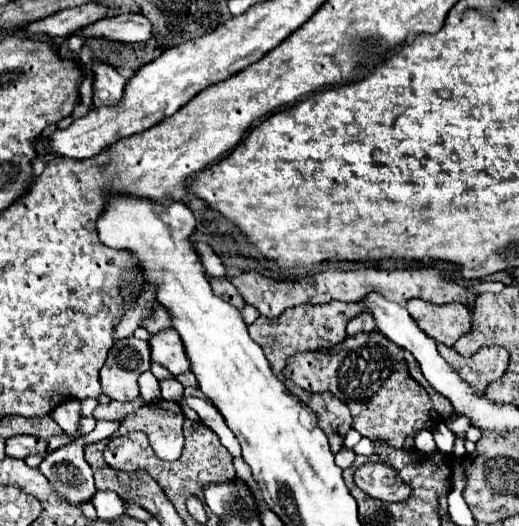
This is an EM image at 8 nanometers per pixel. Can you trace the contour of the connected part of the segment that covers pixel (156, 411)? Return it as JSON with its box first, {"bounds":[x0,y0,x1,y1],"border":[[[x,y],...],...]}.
{"bounds":[119,402,185,460],"border":[[[157,402],[147,404],[125,416],[119,434],[133,430],[143,430],[149,436],[149,442],[159,458],[177,460],[183,450],[183,422],[185,416],[177,402]]]}

